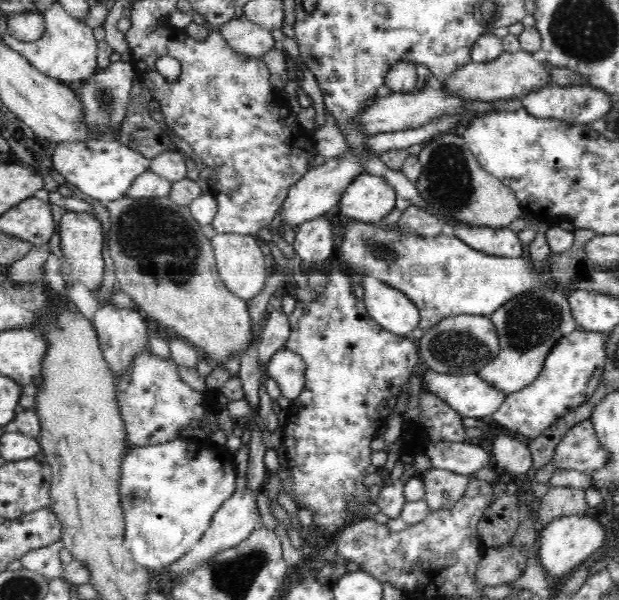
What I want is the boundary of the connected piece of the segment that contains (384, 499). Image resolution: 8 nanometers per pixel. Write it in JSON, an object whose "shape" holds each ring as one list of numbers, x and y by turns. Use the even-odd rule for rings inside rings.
{"shape":[[412,462,410,469,398,473,398,480,382,488,381,492,379,492,378,496,373,500,373,502,379,506,381,513,391,518,400,516,400,512,403,510,404,504,407,501,404,495,405,484,411,477,417,474,418,470,414,462]]}

